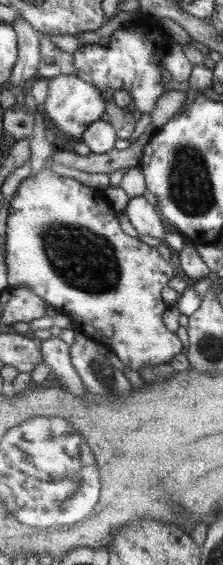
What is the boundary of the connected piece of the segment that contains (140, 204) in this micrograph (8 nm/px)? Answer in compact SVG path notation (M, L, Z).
M135 196L128 201L125 208L126 216L131 220L138 234L148 234L164 241L165 233L163 218L144 196Z

